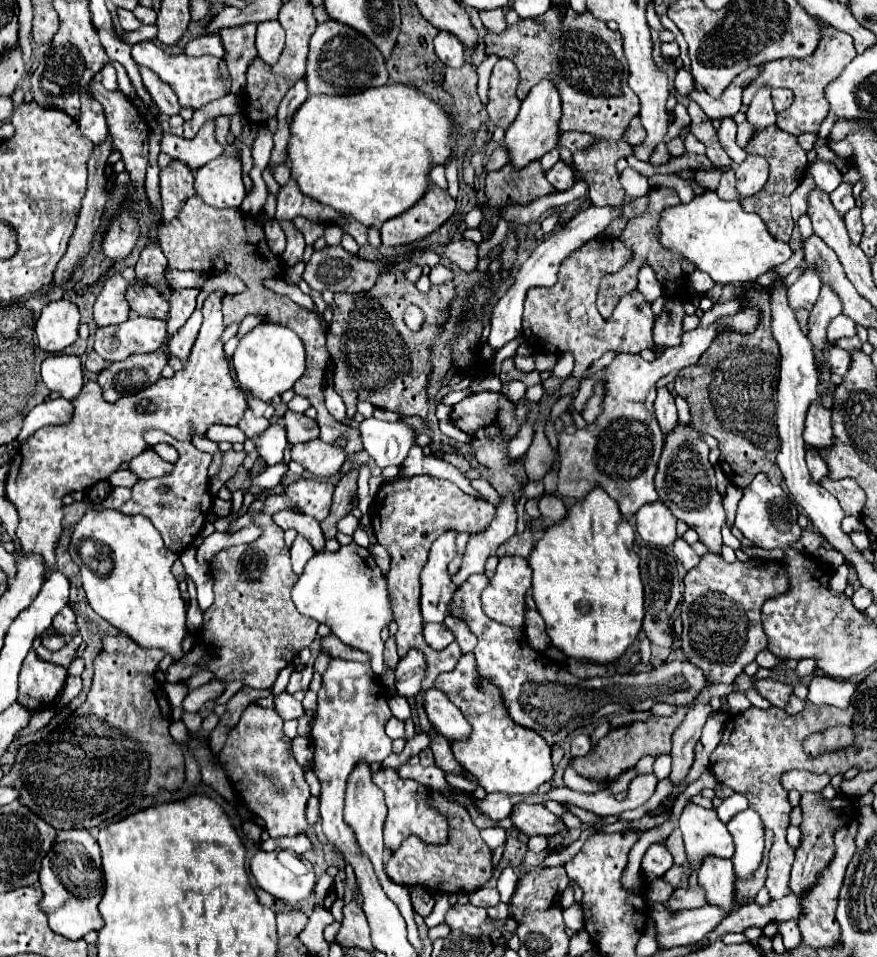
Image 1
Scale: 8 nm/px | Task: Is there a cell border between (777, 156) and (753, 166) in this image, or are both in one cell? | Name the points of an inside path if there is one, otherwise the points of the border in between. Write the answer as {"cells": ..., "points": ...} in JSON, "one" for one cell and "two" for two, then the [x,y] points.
{"cells":"two","points":[[733,168],[736,173],[736,190],[738,190],[740,198],[748,199],[762,190],[769,178],[769,164],[762,156],[749,155]]}

